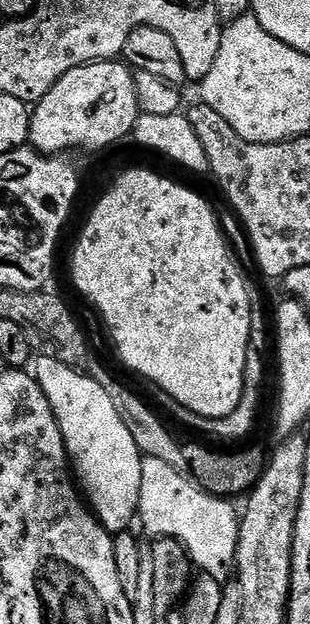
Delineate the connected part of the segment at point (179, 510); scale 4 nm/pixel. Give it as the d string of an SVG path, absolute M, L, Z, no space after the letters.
M144 457L141 472L141 499L138 501L139 524L155 538L173 538L182 543L192 563L202 573L221 583L228 581L235 567L239 514L228 499L213 497L200 489L182 471L175 470L156 457Z

